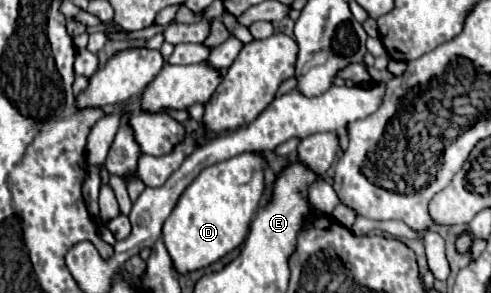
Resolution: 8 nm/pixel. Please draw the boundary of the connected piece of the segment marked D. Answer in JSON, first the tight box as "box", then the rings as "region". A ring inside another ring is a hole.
{"box":[162,152,270,274],"region":[[[242,152],[204,168],[194,178],[194,182],[182,192],[162,228],[162,240],[176,272],[184,274],[200,270],[244,242],[252,214],[256,212],[266,188],[268,168],[270,166],[264,156],[256,152]]]}

